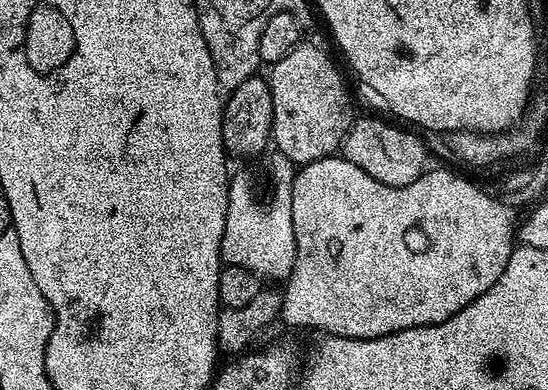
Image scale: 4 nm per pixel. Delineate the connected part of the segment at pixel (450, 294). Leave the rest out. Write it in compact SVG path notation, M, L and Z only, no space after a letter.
M340 154L328 155L319 161L304 164L296 172L294 187L291 189L291 218L294 225L295 257L293 271L284 280L285 291L280 292L281 313L280 322L289 327L318 327L321 333L332 337L338 335L344 339L374 339L387 337L396 331L411 329L412 327L430 327L436 323L447 321L455 317L471 301L475 301L503 274L507 269L507 261L511 257L515 246L515 228L519 223L519 215L514 208L500 198L492 199L485 191L480 191L469 179L456 175L453 171L426 170L411 185L392 187L383 185L371 177L371 173L363 173L359 165L351 165Z

